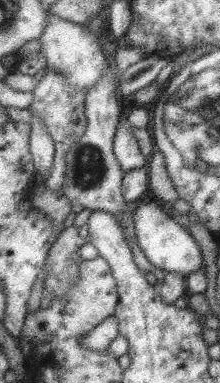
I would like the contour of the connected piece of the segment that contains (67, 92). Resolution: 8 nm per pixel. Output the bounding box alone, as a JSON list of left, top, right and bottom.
[28,67,86,191]

